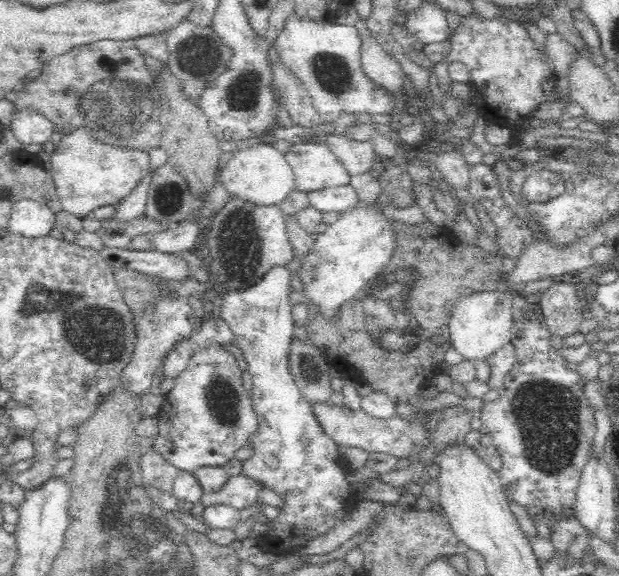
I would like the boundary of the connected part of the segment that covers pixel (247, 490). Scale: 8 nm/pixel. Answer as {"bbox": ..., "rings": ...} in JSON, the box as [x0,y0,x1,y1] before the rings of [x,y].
{"bbox":[202,475,262,511],"rings":[[[228,475],[225,482],[217,489],[202,494],[204,506],[226,504],[238,511],[248,508],[256,502],[256,494],[262,486],[255,484],[243,475]]]}

